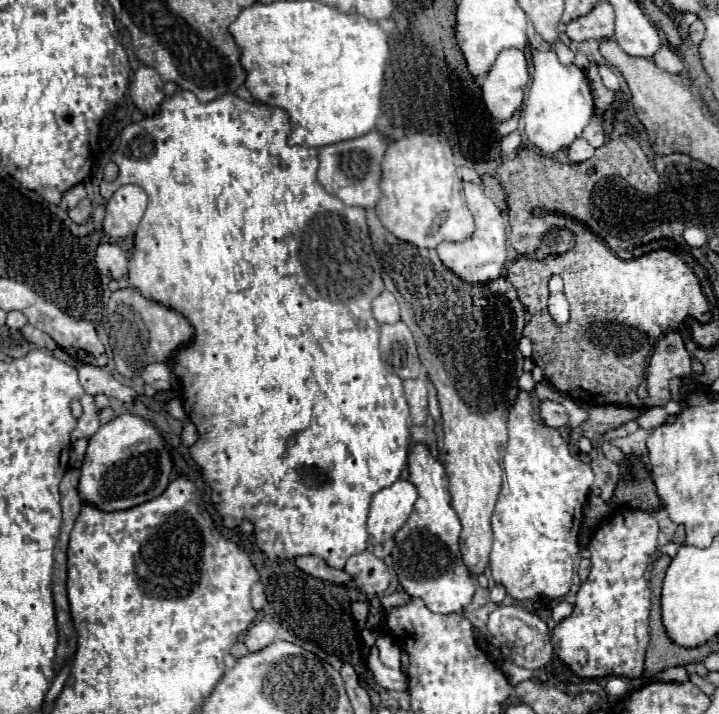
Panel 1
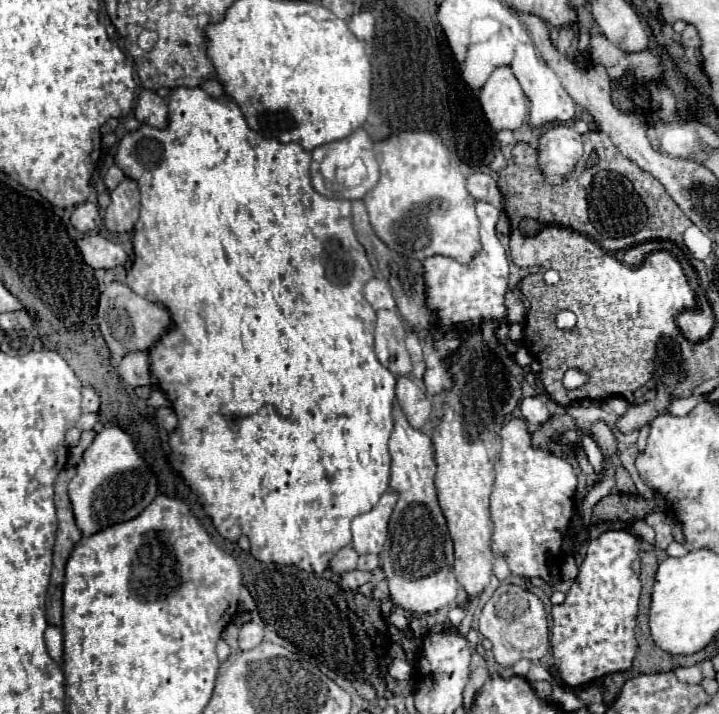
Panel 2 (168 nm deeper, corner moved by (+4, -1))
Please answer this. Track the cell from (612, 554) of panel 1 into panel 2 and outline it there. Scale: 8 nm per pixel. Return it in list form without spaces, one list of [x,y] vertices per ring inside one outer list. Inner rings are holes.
[[[624,530],[604,532],[588,544],[586,560],[562,604],[552,606],[552,656],[566,686],[578,688],[632,666],[636,656],[634,626],[638,616],[640,580],[632,570],[640,540]]]

